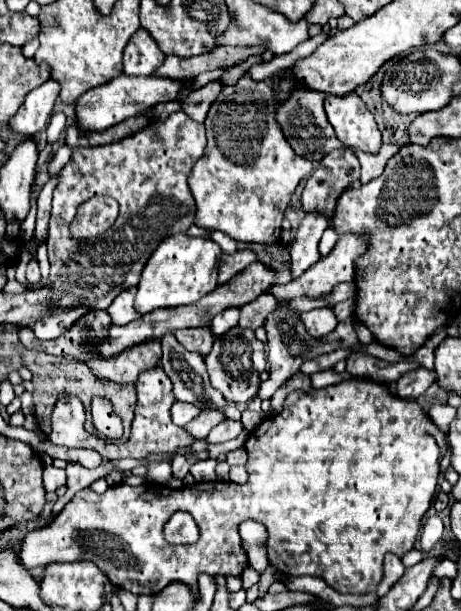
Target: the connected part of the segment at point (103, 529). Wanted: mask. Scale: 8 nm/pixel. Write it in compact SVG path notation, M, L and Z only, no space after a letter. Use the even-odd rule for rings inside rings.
M351 379L351 381L343 381L343 383L337 383L337 385L331 385L331 387L325 387L325 389L313 389L309 395L301 393L301 391L293 391L287 395L285 399L285 407L279 415L275 417L267 417L247 439L245 443L245 449L249 453L249 461L245 465L247 469L247 483L245 485L237 485L237 483L227 483L227 481L215 481L215 483L193 483L193 485L187 485L187 487L181 487L181 489L169 489L169 487L163 487L163 485L141 485L141 487L129 487L125 483L119 483L119 485L113 485L109 487L103 495L99 493L93 493L91 489L83 489L79 491L73 501L69 501L63 511L57 515L55 521L51 521L47 527L41 527L41 529L35 529L35 531L29 531L25 541L23 541L23 547L21 547L21 553L19 553L19 559L21 563L31 569L31 567L37 567L37 565L49 565L49 563L67 563L67 561L75 561L73 557L77 559L83 559L83 561L93 561L99 569L105 571L105 575L109 577L109 581L119 587L119 589L125 589L125 591L131 591L135 595L155 595L155 593L161 593L169 583L175 583L175 581L181 581L185 583L193 595L199 593L199 587L197 587L197 577L201 573L207 573L211 577L241 577L243 575L243 569L249 565L247 561L247 553L243 549L243 543L241 543L241 537L239 537L239 523L245 521L245 519L259 519L265 527L267 527L267 533L269 533L269 539L267 539L267 559L273 567L277 567L279 573L283 575L293 575L293 577L301 577L301 575L311 575L311 577L319 577L323 579L329 587L333 587L335 591L339 593L369 593L369 591L375 591L381 577L383 577L383 557L385 553L395 553L399 557L403 557L407 551L413 549L415 545L415 537L419 533L419 527L421 527L421 519L423 515L427 513L429 505L431 505L431 499L435 495L435 489L437 489L437 477L439 477L439 461L441 461L441 451L445 451L445 433L441 433L435 423L427 417L427 413L419 407L417 401L403 401L399 397L393 397L385 385L381 383L375 383L375 381L365 381L365 379ZM177 511L187 511L191 513L191 517L195 517L197 521L197 527L199 527L199 533L201 533L201 539L197 543L191 543L191 545L169 545L163 537L163 527L165 523L169 521L169 517Z

